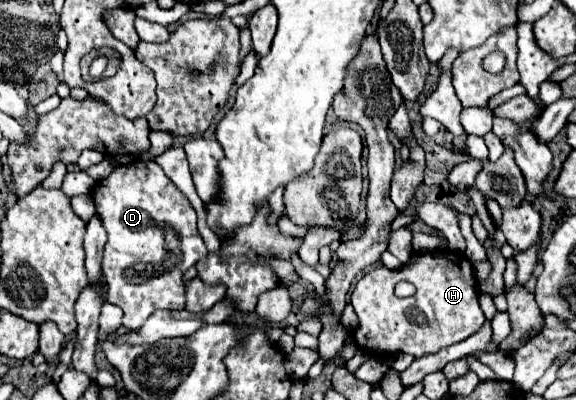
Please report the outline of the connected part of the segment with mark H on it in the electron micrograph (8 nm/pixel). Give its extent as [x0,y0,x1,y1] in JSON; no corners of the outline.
[350,252,486,358]

